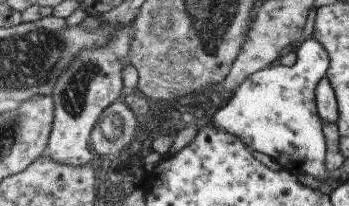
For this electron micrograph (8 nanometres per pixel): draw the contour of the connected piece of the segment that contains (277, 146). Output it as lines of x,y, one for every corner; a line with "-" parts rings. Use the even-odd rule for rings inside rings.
313,37
299,43
294,54
295,62
291,66
274,63
246,77
208,123
237,137
250,151
268,155
291,174
307,173
324,179
329,171
323,162
325,141
315,104
315,85
325,75
328,54

